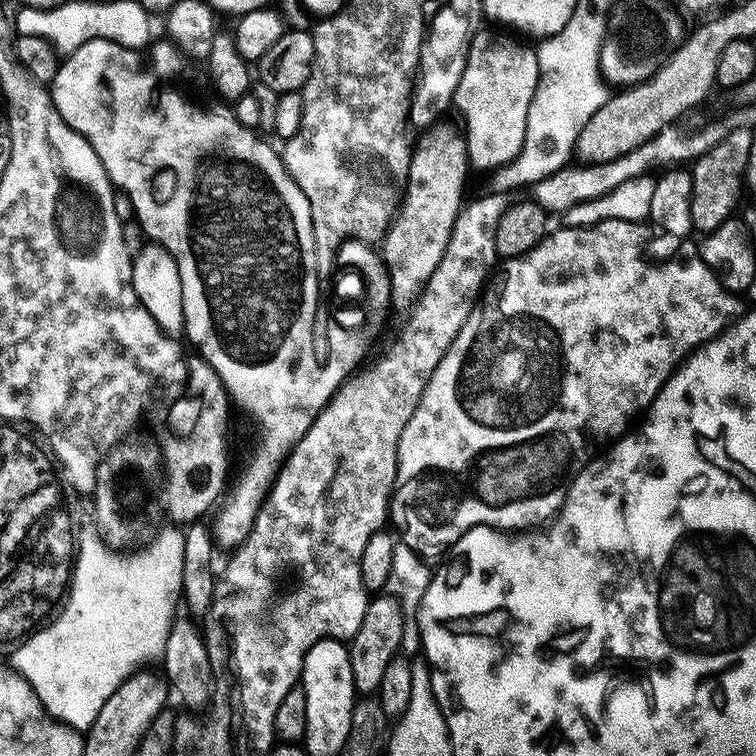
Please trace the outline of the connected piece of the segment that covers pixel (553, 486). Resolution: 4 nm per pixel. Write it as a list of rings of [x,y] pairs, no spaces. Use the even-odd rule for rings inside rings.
[[[620,220],[598,221],[596,224],[589,224],[587,228],[560,226],[560,229],[558,229],[557,232],[549,231],[544,239],[538,241],[525,256],[513,256],[505,259],[503,263],[499,265],[499,268],[501,268],[500,273],[498,273],[499,268],[495,273],[495,276],[497,275],[496,281],[494,281],[492,285],[489,283],[487,287],[483,289],[478,303],[473,307],[472,311],[468,313],[467,320],[461,325],[452,345],[446,350],[446,354],[442,360],[438,362],[434,374],[430,374],[430,378],[422,390],[422,398],[418,402],[418,406],[414,410],[410,422],[406,422],[406,430],[402,430],[402,438],[398,442],[398,450],[396,451],[396,485],[392,487],[392,499],[390,501],[390,524],[393,524],[391,527],[395,529],[398,536],[398,531],[400,531],[399,539],[406,546],[412,548],[413,551],[419,553],[420,556],[429,558],[429,556],[438,555],[443,548],[444,551],[451,549],[452,545],[458,542],[458,538],[462,538],[462,534],[466,534],[472,528],[483,526],[485,528],[499,528],[501,530],[528,530],[533,526],[540,526],[545,522],[551,521],[556,513],[559,512],[560,507],[563,506],[564,496],[568,493],[568,488],[571,486],[572,480],[581,472],[593,453],[597,451],[595,448],[598,447],[603,440],[608,440],[607,442],[615,441],[617,438],[623,436],[625,432],[629,431],[630,423],[628,424],[628,419],[630,419],[635,412],[640,414],[647,409],[661,385],[663,385],[665,380],[672,374],[674,366],[679,365],[689,353],[699,348],[705,340],[715,340],[716,337],[728,327],[731,321],[744,315],[746,304],[743,304],[743,302],[740,301],[743,299],[741,299],[737,293],[729,292],[720,281],[719,276],[712,271],[710,266],[706,266],[706,262],[700,259],[699,255],[692,254],[692,256],[680,256],[677,260],[664,260],[661,264],[651,264],[651,262],[644,257],[644,232],[640,228],[642,227],[639,223]]]

